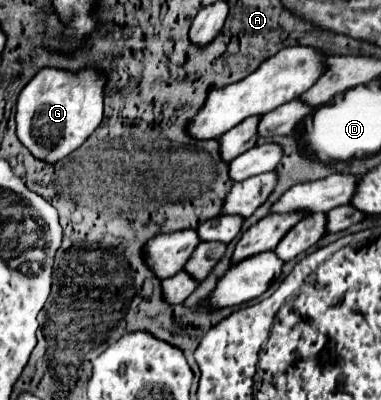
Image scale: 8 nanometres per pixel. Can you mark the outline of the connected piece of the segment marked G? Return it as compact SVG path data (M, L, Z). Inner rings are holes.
M43 68L21 90L17 100L17 138L37 158L57 164L79 148L103 118L103 86L105 78L95 68L79 74Z

